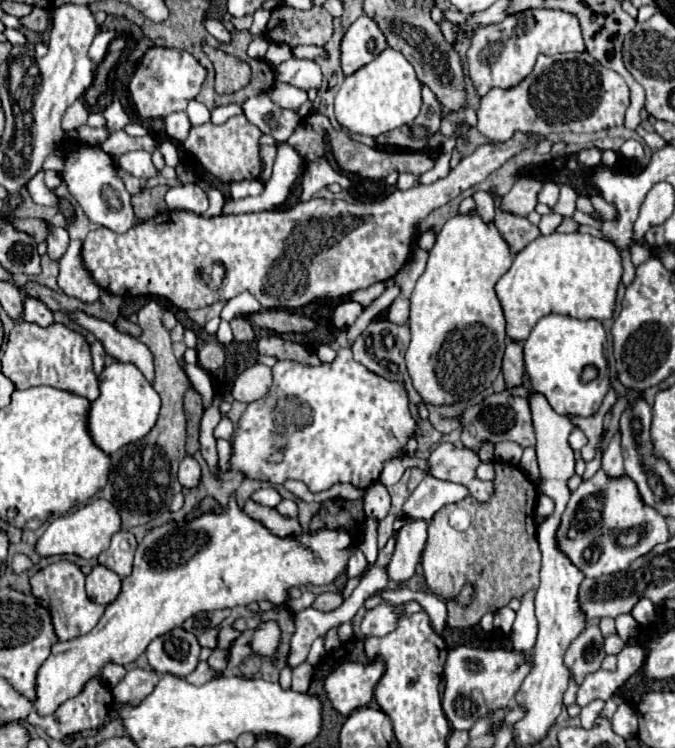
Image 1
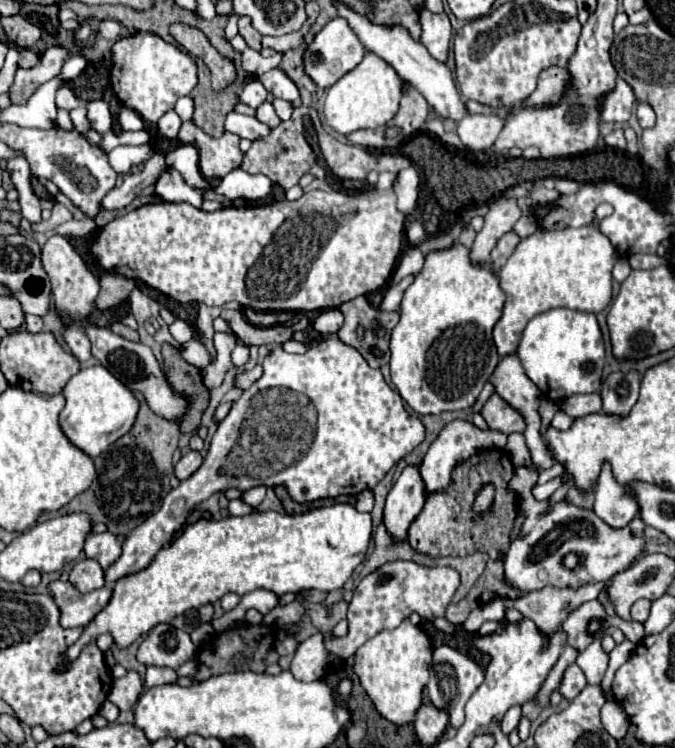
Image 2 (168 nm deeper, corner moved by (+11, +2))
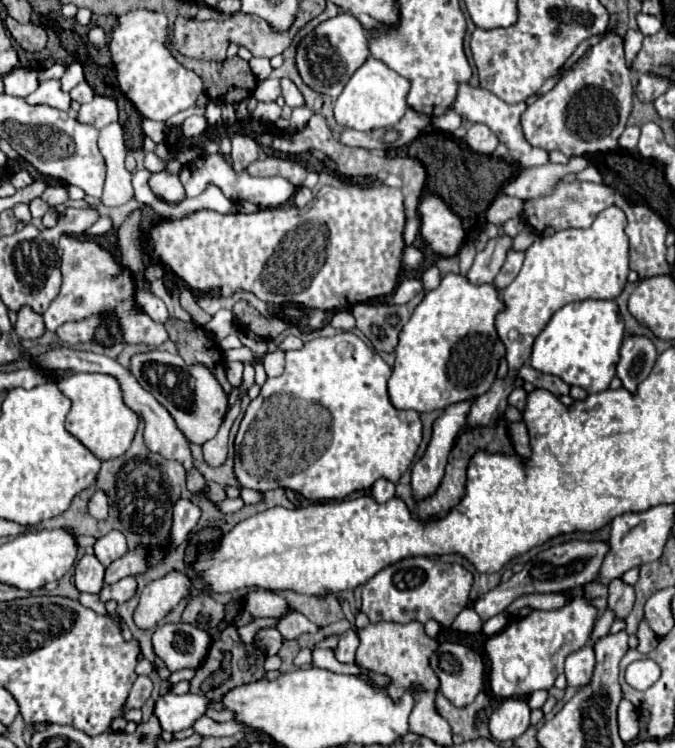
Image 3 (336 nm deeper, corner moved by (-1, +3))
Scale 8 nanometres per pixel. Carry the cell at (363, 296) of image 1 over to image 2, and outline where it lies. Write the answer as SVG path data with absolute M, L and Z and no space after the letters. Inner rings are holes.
M356 296L348 302L344 302L340 306L340 312L344 314L346 322L338 332L338 338L356 348L364 360L372 366L372 368L382 368L390 362L390 350L388 350L388 342L390 342L390 332L392 328L398 324L398 312L384 312L384 310L376 310L370 306L370 302L366 302L366 296Z

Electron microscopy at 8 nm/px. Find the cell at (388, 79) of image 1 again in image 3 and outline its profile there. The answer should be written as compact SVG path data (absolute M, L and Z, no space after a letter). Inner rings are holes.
M368 57L366 63L350 77L344 91L336 99L334 117L338 125L344 129L372 131L372 129L392 127L402 119L402 115L408 109L408 103L406 103L408 89L410 89L410 81L406 77L400 77L396 71L392 71L382 61Z

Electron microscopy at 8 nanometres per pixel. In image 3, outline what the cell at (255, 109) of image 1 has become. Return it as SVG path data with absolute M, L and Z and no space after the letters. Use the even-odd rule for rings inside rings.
M264 79L254 89L254 95L258 101L276 101L280 97L280 79Z

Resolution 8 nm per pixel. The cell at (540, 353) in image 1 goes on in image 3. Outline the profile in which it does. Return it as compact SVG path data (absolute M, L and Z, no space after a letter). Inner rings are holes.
M586 299L570 303L556 311L544 331L536 337L530 363L534 369L556 375L568 385L578 385L588 393L600 393L616 375L622 337L624 319L616 301Z

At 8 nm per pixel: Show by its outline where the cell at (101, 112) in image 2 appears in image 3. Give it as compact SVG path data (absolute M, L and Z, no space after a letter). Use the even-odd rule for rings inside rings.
M94 95L94 99L86 105L80 105L76 121L92 125L96 129L102 129L114 121L118 121L118 107L112 97Z

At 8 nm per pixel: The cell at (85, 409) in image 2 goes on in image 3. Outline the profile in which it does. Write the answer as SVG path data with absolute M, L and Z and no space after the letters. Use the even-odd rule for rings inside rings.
M74 373L58 381L58 389L72 401L72 409L66 417L68 433L72 433L100 461L116 459L128 451L138 429L138 415L124 405L120 385L112 375Z

